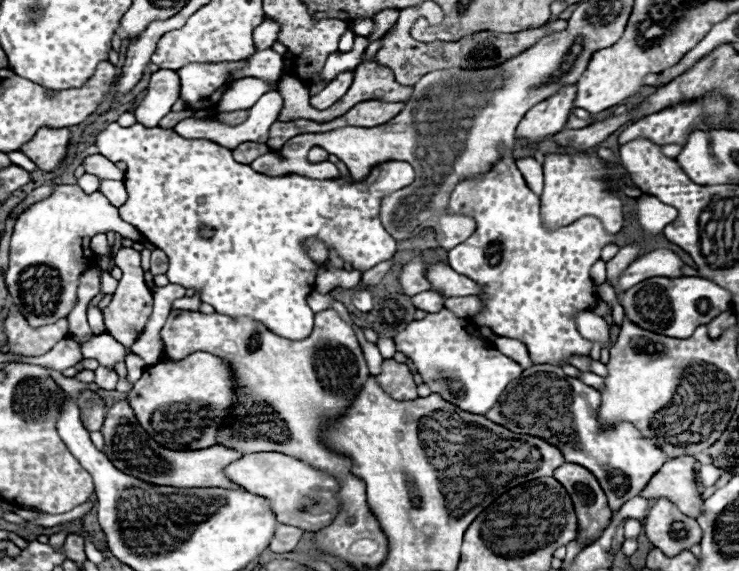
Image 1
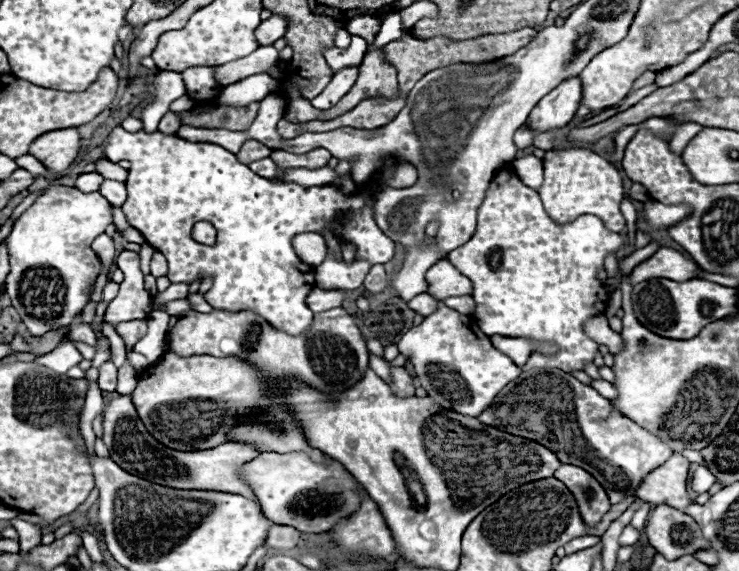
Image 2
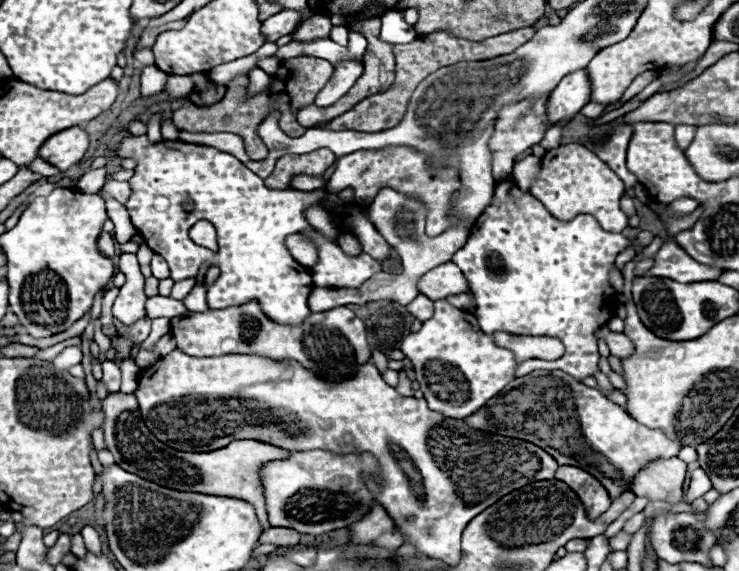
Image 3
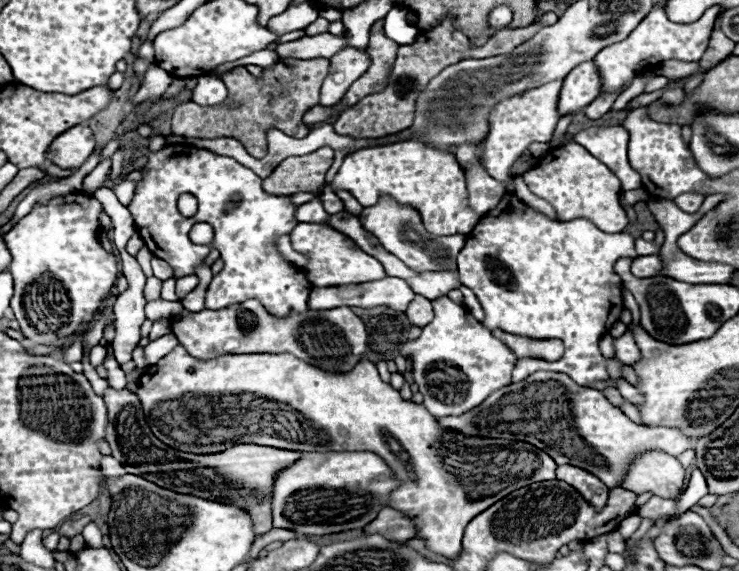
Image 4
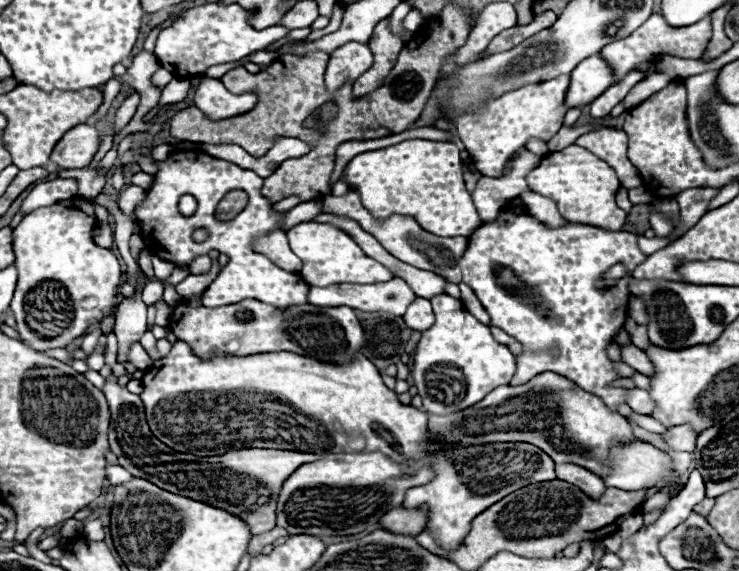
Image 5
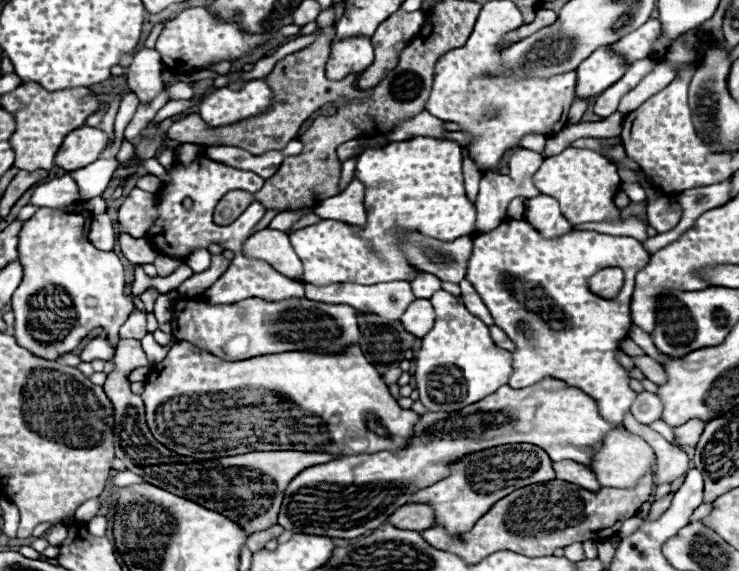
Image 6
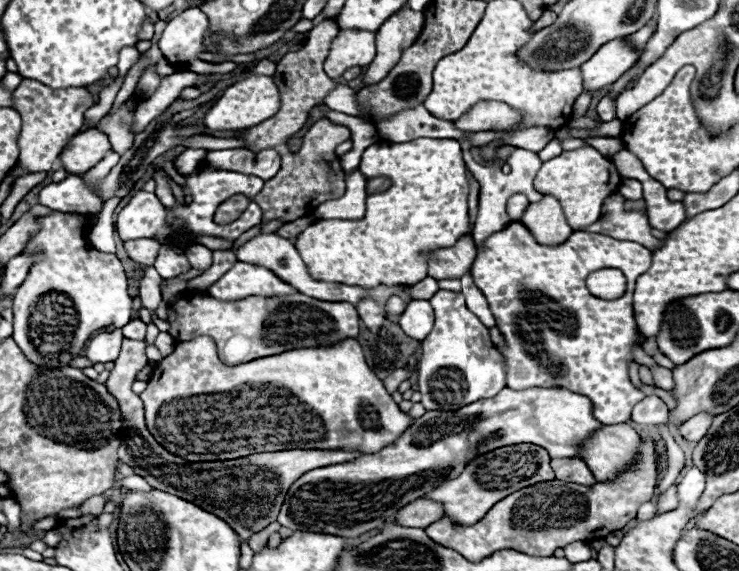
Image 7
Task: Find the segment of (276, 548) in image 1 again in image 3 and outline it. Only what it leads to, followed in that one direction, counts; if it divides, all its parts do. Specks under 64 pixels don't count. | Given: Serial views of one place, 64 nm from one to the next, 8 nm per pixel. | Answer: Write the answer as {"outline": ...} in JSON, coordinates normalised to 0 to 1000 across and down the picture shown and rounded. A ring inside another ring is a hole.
{"outline":[[[363,925],[355,932],[349,953],[373,953],[373,956],[401,956],[406,949],[406,935],[395,925]]]}

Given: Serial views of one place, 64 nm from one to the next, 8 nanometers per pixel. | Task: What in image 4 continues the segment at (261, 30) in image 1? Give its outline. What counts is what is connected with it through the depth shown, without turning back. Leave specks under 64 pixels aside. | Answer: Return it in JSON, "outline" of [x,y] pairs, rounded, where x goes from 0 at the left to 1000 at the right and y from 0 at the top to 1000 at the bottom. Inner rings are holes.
{"outline":[[[403,7],[403,11],[392,11],[387,21],[365,32],[363,39],[363,53],[371,56],[373,63],[384,63],[387,56],[398,56],[398,53],[409,53],[417,42],[422,42],[430,32],[430,18],[419,7]]]}

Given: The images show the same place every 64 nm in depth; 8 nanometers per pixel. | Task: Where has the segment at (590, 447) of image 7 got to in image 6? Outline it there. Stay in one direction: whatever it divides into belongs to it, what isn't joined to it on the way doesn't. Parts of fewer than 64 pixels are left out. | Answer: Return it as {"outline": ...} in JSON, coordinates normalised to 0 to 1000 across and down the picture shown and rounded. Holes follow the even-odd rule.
{"outline":[[[828,757],[820,764],[815,788],[809,792],[809,806],[804,806],[804,827],[815,851],[828,855],[858,855],[863,841],[874,830],[888,823],[888,795],[885,788],[861,760],[853,757]]]}

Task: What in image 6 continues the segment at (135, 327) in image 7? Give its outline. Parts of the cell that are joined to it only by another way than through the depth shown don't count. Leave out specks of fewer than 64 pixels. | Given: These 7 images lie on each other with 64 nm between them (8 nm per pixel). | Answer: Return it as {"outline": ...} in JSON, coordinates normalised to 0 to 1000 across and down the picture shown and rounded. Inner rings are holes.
{"outline":[[[189,543],[176,546],[171,564],[162,571],[162,581],[179,581],[179,588],[189,595],[189,581],[198,581],[198,550]]]}

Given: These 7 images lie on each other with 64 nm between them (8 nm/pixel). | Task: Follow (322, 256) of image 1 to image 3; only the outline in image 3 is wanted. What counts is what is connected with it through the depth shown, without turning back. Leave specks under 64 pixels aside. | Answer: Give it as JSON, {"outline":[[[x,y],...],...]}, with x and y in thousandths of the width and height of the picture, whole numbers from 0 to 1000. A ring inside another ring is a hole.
{"outline":[[[398,410],[398,413],[390,413],[390,417],[387,417],[387,431],[392,434],[392,445],[398,448],[398,454],[405,462],[422,468],[429,461],[430,434],[428,434],[419,420]]]}

